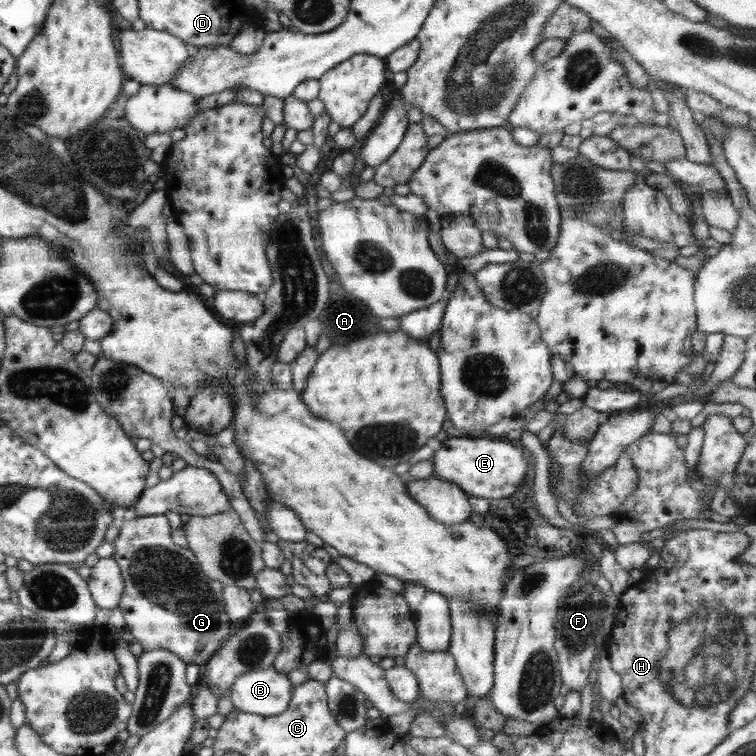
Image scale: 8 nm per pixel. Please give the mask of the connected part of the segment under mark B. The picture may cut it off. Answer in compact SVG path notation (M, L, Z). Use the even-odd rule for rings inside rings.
M273 667L252 669L236 677L226 694L240 712L274 716L288 707L293 690L288 679Z

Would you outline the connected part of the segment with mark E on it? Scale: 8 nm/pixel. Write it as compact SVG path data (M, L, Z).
M505 437L452 438L434 452L432 459L434 472L431 476L456 483L467 494L489 499L508 498L516 494L520 486L524 486L530 470L530 458L526 458L522 449Z

